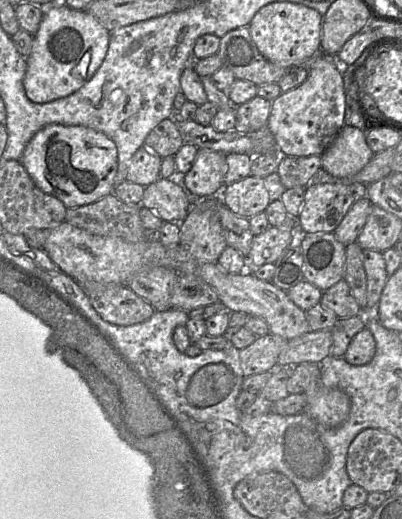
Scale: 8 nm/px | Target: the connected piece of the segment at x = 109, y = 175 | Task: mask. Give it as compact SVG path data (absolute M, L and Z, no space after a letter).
M47 125L33 136L20 161L35 185L61 200L67 209L96 202L115 189L118 168L116 144L106 134L93 128Z

